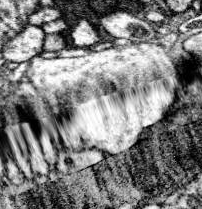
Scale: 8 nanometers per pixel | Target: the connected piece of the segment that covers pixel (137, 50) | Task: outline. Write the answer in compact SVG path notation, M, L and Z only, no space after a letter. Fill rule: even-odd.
M100 42L83 57L33 57L27 79L49 103L59 135L67 149L95 147L107 155L129 151L141 139L141 133L159 123L175 103L179 73L169 51L155 43L115 45Z

